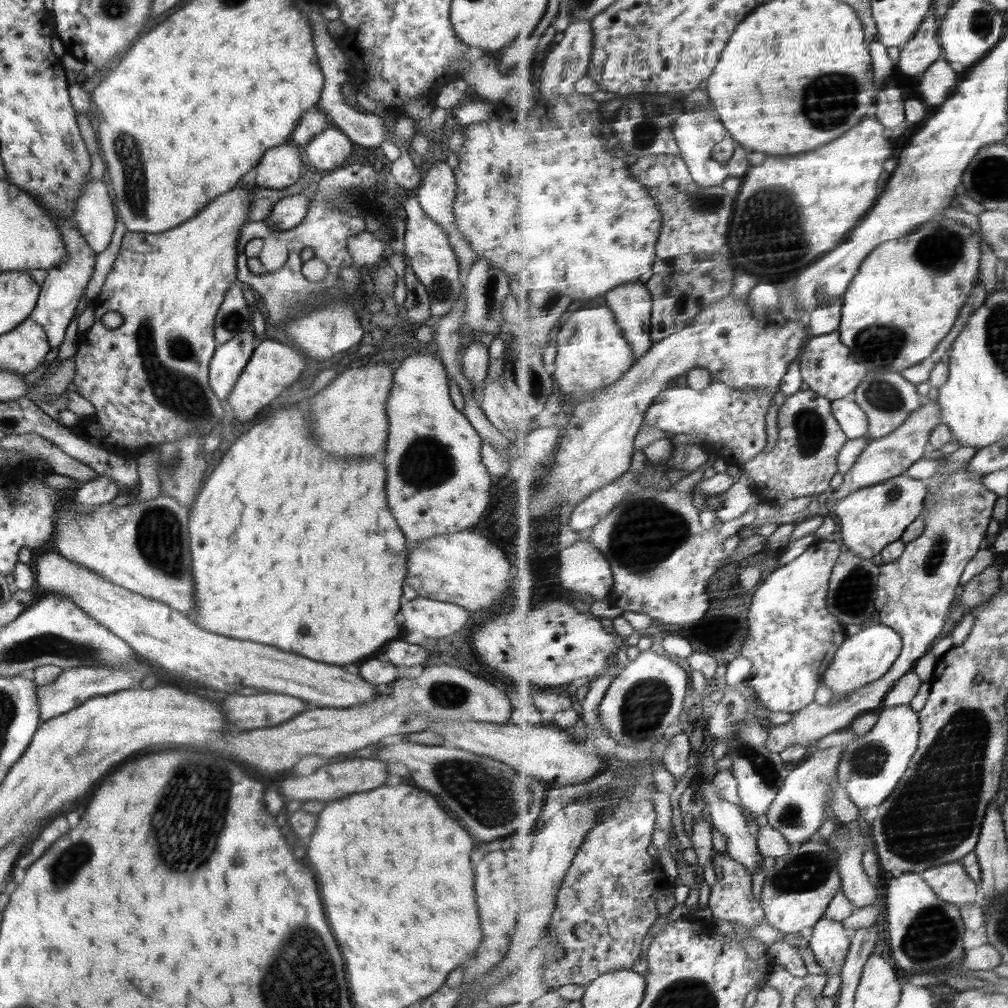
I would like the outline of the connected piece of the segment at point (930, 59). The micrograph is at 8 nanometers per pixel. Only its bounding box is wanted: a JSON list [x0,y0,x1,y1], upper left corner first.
[899,14,944,80]

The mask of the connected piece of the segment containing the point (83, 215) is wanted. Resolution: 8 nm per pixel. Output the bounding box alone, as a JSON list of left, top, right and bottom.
[73,178,117,254]

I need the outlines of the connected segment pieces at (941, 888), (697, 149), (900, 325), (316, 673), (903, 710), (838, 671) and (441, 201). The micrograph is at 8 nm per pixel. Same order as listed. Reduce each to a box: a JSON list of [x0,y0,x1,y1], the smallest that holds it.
[[923,861,981,905],[675,107,750,187],[839,218,982,373],[34,551,382,708],[837,704,923,809],[823,622,904,698],[416,160,478,280]]

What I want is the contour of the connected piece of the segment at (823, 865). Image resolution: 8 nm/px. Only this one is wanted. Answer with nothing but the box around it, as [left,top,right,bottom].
[761,837,842,936]

